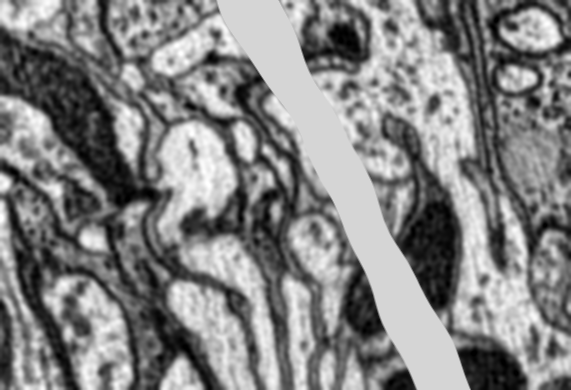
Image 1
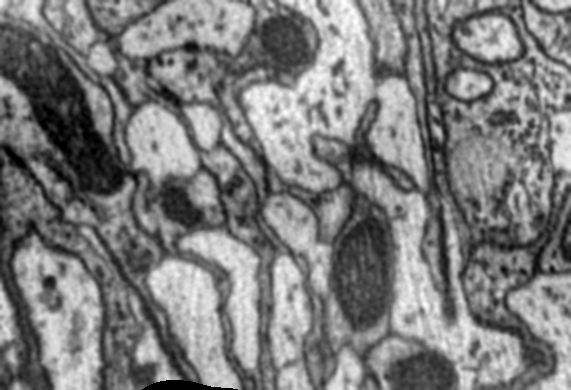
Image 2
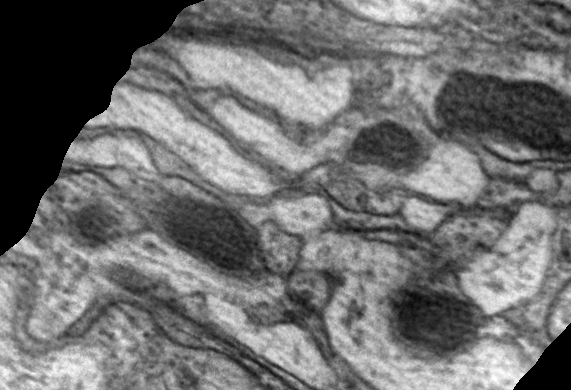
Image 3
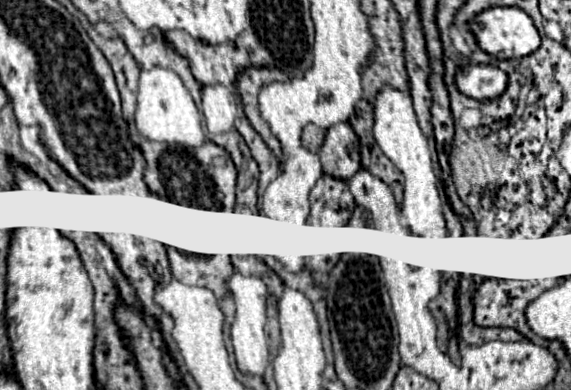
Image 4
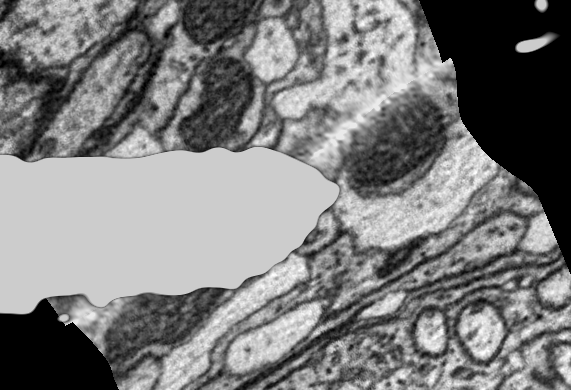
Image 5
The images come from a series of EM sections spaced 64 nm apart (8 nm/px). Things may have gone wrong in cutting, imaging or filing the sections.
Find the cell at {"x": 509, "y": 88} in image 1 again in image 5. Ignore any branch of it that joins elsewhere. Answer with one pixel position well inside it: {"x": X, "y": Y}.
{"x": 431, "y": 334}

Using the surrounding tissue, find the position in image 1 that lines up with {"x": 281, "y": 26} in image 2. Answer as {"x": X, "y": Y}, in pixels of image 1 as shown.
{"x": 342, "y": 23}

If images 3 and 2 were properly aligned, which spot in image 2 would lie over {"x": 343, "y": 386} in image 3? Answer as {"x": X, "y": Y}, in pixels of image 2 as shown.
{"x": 390, "y": 75}

